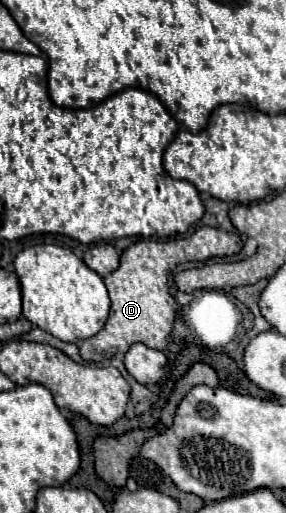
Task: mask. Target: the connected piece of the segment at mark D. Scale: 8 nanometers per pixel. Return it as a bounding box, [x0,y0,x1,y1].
[81,227,243,363]

